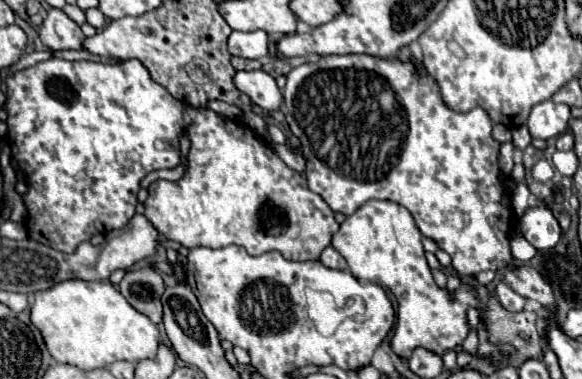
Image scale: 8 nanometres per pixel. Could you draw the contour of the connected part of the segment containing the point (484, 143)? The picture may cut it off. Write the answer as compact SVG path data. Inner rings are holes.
M369 54L321 56L317 62L301 64L287 74L287 84L283 88L283 104L285 104L285 118L287 118L291 132L301 140L303 156L307 160L307 168L305 168L307 184L315 194L319 194L329 204L329 208L333 212L341 212L341 214L349 216L367 200L391 200L391 202L405 206L413 214L419 232L423 236L435 240L437 246L451 256L451 260L453 260L451 266L459 276L475 276L483 270L497 272L513 262L513 254L511 254L513 210L511 210L511 196L509 196L507 184L499 170L499 146L501 144L491 136L493 122L487 116L487 112L483 112L483 108L473 108L471 112L451 112L451 108L447 108L447 104L443 104L443 98L439 96L439 86L435 84L435 80L431 80L431 76L427 76L427 70L423 68L421 62L419 62L419 72L417 72L415 62L399 60L397 56L389 58L389 60L369 56ZM379 94L395 94L393 110L389 110L389 112L381 110Z

